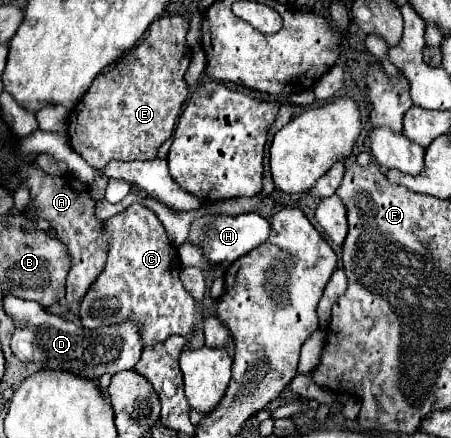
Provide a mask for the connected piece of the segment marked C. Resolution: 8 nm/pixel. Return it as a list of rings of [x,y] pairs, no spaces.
[[[135,202],[123,212],[111,216],[105,220],[105,236],[109,236],[109,250],[107,250],[107,262],[99,278],[91,284],[85,298],[81,300],[81,324],[85,328],[101,328],[101,326],[113,326],[131,320],[139,326],[139,336],[143,342],[143,348],[151,348],[163,340],[167,340],[173,334],[189,336],[195,332],[197,324],[203,322],[203,302],[197,302],[181,284],[179,280],[179,260],[177,260],[177,248],[167,238],[167,232],[153,210],[147,206]]]

